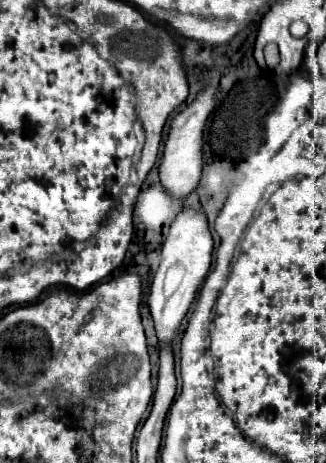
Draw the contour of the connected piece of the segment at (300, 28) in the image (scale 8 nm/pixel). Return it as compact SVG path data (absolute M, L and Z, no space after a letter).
M300 17L300 19L296 19L296 21L292 21L288 29L290 29L292 37L306 37L306 35L308 35L308 31L310 31L308 21L304 21L302 17Z

